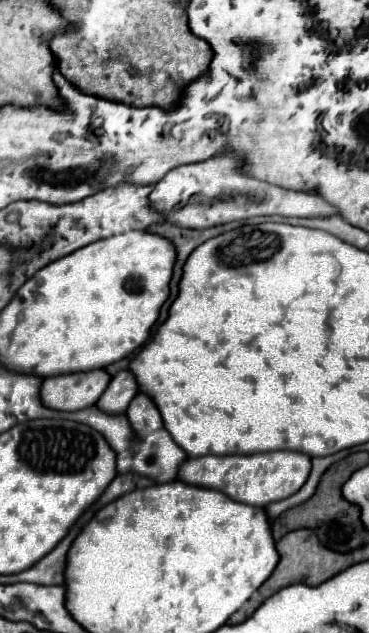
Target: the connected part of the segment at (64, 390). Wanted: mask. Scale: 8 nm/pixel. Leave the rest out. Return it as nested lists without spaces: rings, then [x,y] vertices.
[[[103,368],[83,374],[59,374],[43,380],[41,396],[49,408],[73,412],[93,406],[109,386],[109,380],[111,376]]]

